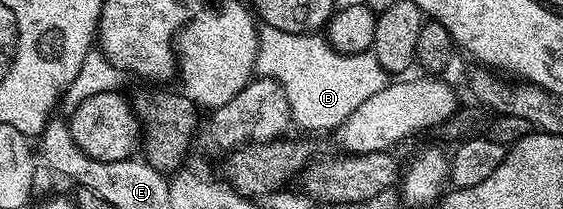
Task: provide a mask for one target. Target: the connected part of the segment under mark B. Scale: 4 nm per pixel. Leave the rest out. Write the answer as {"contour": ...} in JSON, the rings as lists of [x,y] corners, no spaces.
{"contour":[[[262,26],[257,41],[256,74],[261,77],[272,77],[285,88],[291,100],[291,115],[305,127],[329,127],[335,129],[347,117],[357,115],[362,110],[367,97],[379,93],[390,82],[390,72],[386,71],[381,60],[369,49],[358,49],[351,52],[337,51],[321,33],[296,35],[283,29]]]}

